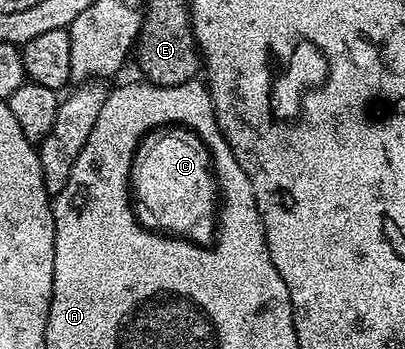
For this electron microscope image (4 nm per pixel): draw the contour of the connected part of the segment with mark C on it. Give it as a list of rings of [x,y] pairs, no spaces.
[[[167,125],[148,132],[132,160],[130,194],[136,218],[144,228],[209,245],[216,233],[218,186],[208,148],[193,129]]]

